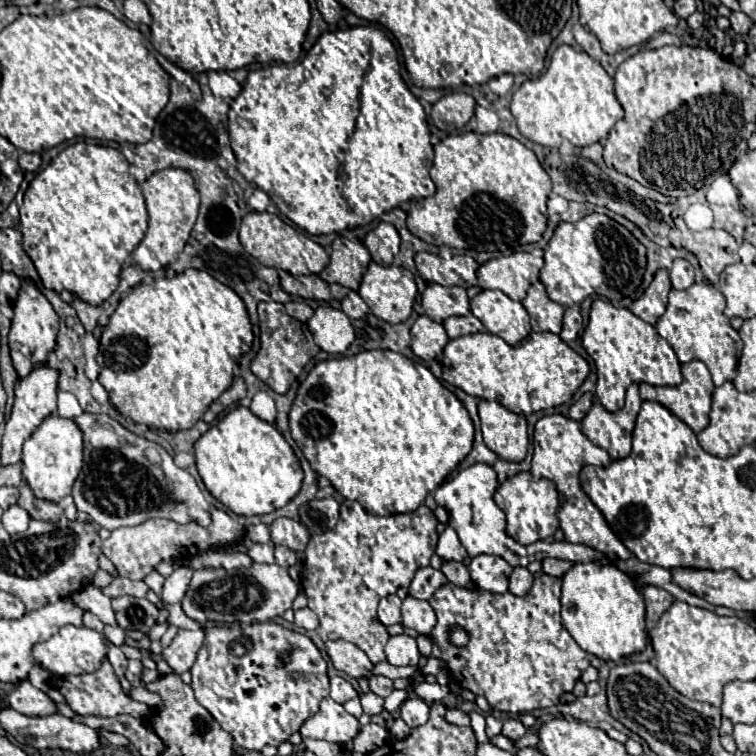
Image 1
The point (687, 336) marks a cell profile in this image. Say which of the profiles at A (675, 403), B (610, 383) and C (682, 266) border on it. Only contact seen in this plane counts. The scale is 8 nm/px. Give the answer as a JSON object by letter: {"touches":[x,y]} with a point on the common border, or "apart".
{"A":{"touches":[705,366]},"B":{"touches":[669,344]},"C":{"touches":[684,288]}}

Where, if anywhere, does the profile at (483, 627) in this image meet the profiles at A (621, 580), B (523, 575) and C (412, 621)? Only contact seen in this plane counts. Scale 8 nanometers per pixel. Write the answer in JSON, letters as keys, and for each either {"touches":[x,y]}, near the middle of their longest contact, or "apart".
{"A":{"touches":[565,626]},"B":{"touches":[522,596]},"C":{"touches":[435,615]}}

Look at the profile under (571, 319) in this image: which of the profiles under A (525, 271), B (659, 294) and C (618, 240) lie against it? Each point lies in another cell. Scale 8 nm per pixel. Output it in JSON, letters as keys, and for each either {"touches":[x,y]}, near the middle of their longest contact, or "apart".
{"A":"apart","B":"apart","C":{"touches":[572,304]}}

